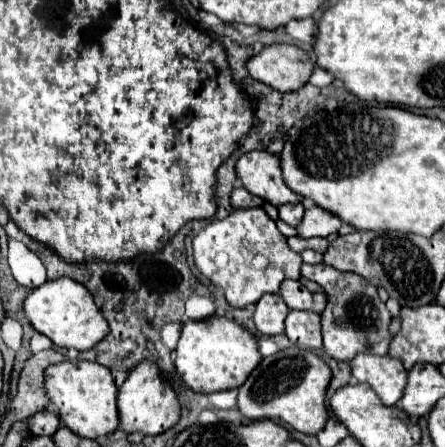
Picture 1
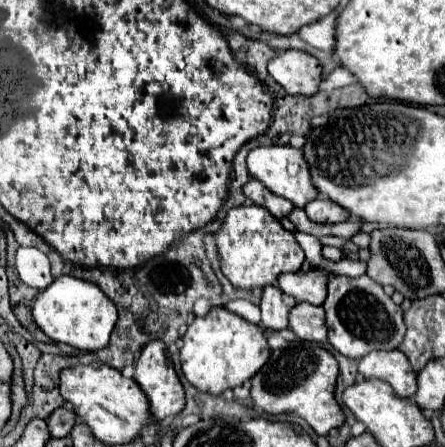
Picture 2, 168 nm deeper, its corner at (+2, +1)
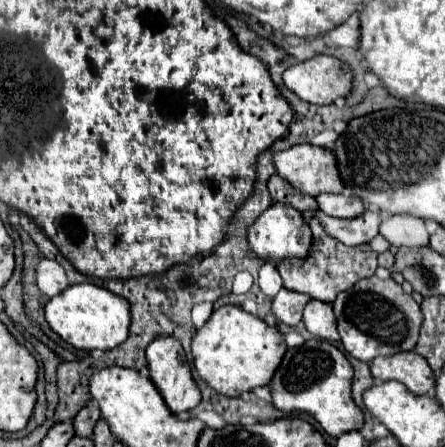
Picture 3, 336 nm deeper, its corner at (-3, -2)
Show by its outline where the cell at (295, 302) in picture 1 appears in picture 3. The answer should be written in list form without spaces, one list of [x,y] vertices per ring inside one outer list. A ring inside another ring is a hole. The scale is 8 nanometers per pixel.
[[[310,220],[310,226],[312,226],[312,234],[314,234],[314,246],[312,246],[308,258],[304,258],[304,260],[286,260],[278,266],[284,288],[308,294],[310,298],[320,300],[320,302],[334,302],[338,292],[344,292],[350,286],[354,286],[354,282],[362,280],[362,278],[370,278],[374,274],[374,270],[378,266],[376,264],[378,254],[374,250],[370,250],[366,244],[356,246],[356,248],[344,246],[342,242],[330,238],[322,230],[318,220]]]

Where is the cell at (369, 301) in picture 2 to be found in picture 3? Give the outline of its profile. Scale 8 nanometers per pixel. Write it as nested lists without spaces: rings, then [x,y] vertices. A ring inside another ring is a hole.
[[[376,276],[364,278],[356,282],[352,288],[348,288],[346,292],[340,292],[332,306],[338,320],[338,332],[344,350],[348,354],[364,352],[364,354],[350,354],[362,362],[370,362],[382,354],[390,356],[390,354],[412,350],[418,342],[422,310],[412,300],[412,296],[402,292],[400,284],[396,284],[392,278],[388,280],[380,280]]]

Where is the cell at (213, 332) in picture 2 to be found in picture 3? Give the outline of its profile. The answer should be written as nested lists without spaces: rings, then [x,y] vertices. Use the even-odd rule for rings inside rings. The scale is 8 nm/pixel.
[[[220,306],[218,310],[212,312],[210,320],[196,332],[192,340],[192,356],[194,356],[194,366],[198,370],[198,376],[218,394],[224,396],[240,396],[242,392],[250,392],[252,388],[266,386],[278,368],[282,356],[286,352],[286,344],[282,334],[278,332],[276,326],[268,326],[264,320],[244,312],[240,306]]]

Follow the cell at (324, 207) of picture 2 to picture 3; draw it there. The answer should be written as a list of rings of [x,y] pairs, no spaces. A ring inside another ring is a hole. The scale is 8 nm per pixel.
[[[320,194],[316,202],[318,210],[334,218],[358,218],[364,212],[362,200],[348,194]]]

